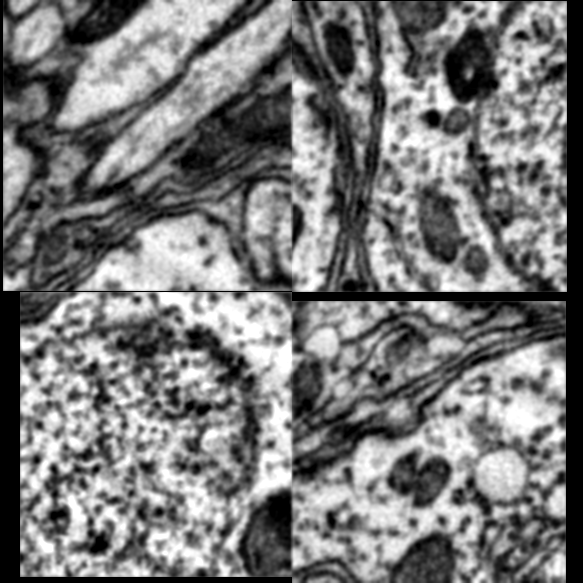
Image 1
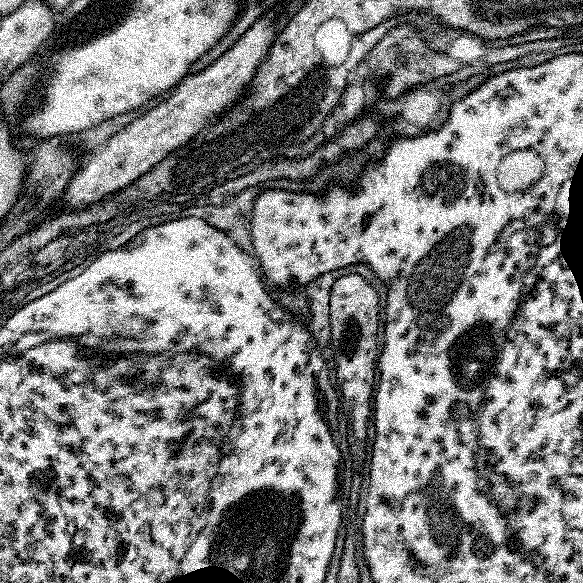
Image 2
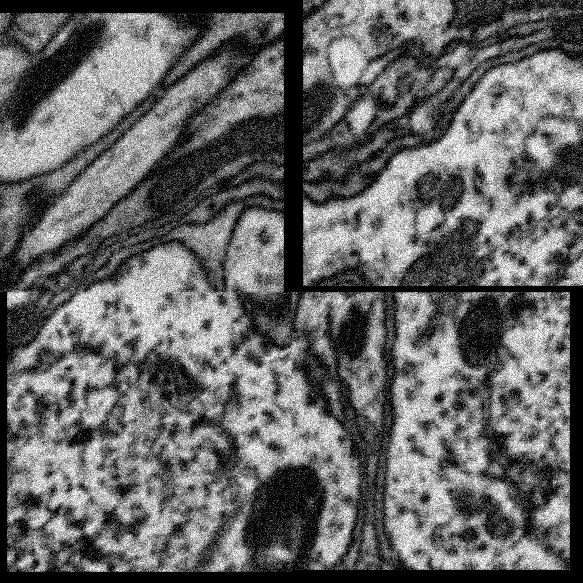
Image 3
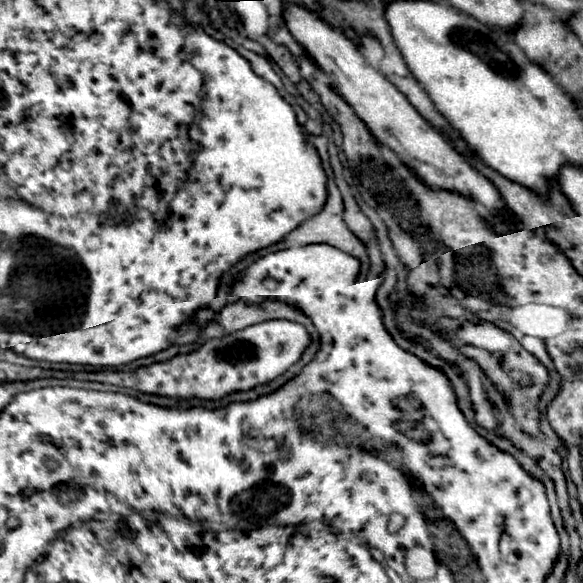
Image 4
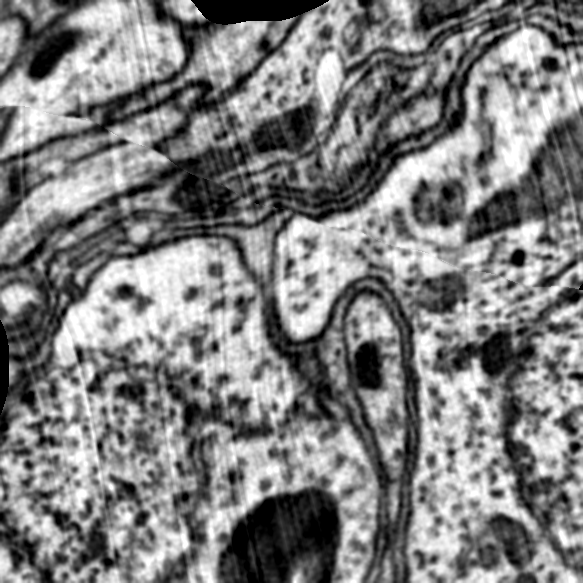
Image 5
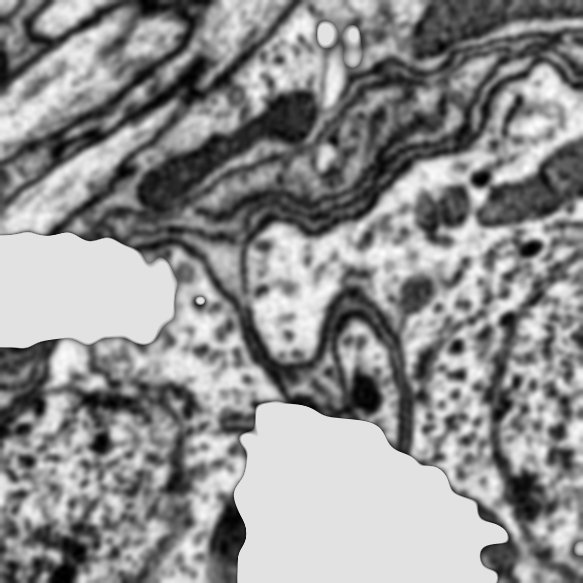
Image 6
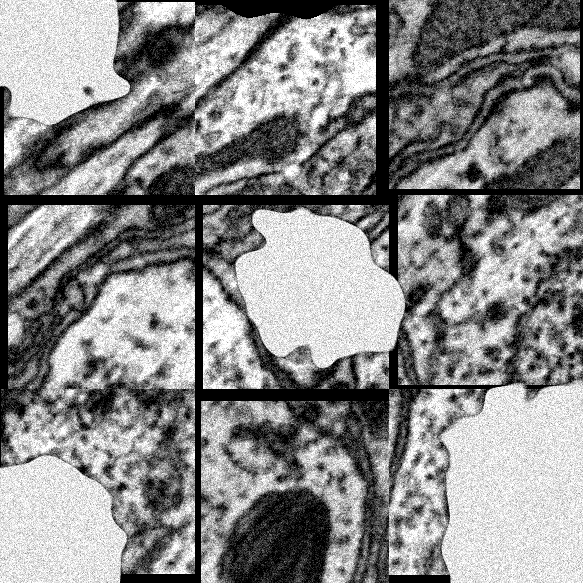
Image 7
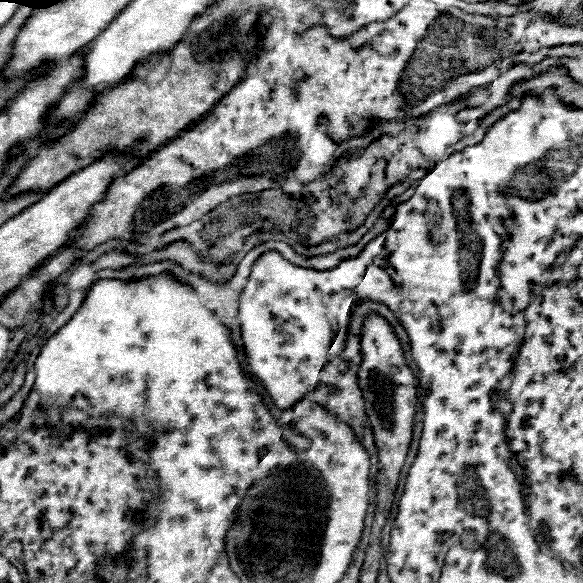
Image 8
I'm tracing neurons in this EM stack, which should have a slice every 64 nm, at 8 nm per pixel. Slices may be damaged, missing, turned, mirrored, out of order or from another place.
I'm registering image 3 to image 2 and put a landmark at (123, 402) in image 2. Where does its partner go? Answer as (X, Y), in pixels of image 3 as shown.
(124, 410)

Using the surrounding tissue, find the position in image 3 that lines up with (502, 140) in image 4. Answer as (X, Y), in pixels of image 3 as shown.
(127, 76)

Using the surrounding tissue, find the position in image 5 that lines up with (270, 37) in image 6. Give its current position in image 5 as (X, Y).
(259, 73)

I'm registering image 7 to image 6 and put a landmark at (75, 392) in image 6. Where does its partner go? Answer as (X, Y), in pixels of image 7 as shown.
(74, 388)

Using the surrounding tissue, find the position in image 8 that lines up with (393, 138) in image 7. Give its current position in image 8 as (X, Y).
(387, 159)

